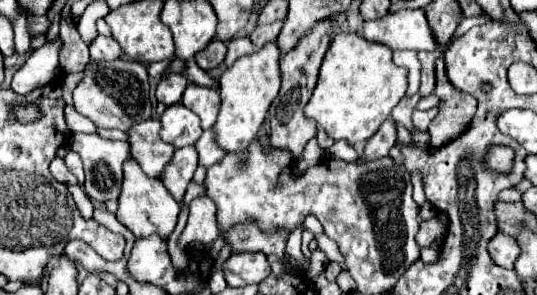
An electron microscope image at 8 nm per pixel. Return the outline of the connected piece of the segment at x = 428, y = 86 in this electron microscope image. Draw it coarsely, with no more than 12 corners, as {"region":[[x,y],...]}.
{"region":[[445,50],[419,52],[421,98],[435,90],[435,60]]}

